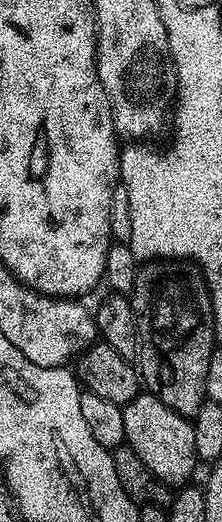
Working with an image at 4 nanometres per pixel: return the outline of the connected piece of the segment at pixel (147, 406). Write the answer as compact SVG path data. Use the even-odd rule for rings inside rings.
M140 391L131 402L122 406L122 411L126 444L139 456L141 463L145 463L145 467L149 467L149 471L153 471L155 478L164 485L186 486L192 480L191 472L197 466L192 422L177 411L165 407L161 399L146 391Z

